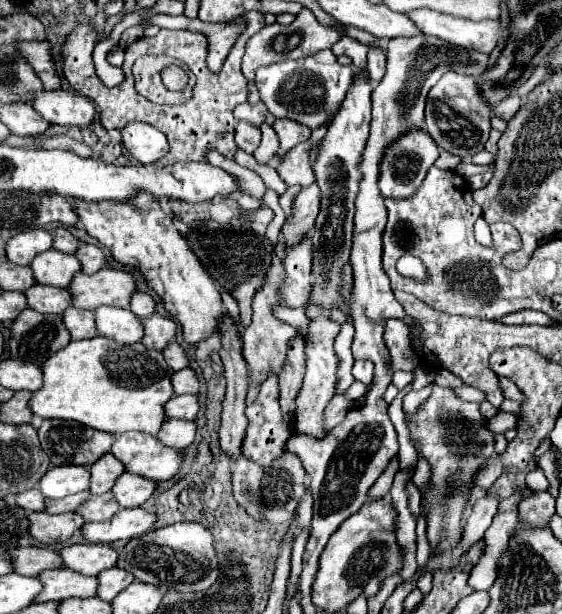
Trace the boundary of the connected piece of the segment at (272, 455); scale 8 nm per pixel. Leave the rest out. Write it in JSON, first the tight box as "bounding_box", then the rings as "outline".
{"bounding_box":[242,375,290,467],"outline":[[[270,375],[262,383],[258,399],[246,407],[246,417],[248,417],[248,429],[246,429],[246,439],[242,445],[242,455],[268,467],[272,465],[272,461],[282,457],[286,441],[290,437],[290,429],[284,427],[284,413],[280,411],[280,405],[278,405],[278,377],[276,375]]]}

